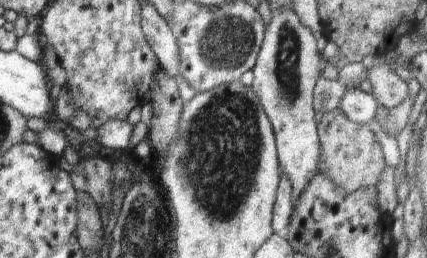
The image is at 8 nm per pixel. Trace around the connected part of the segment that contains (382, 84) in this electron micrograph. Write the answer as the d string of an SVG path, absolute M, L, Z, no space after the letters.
M381 63L368 69L372 95L379 106L392 109L401 104L409 95L407 83L391 70L389 64Z

